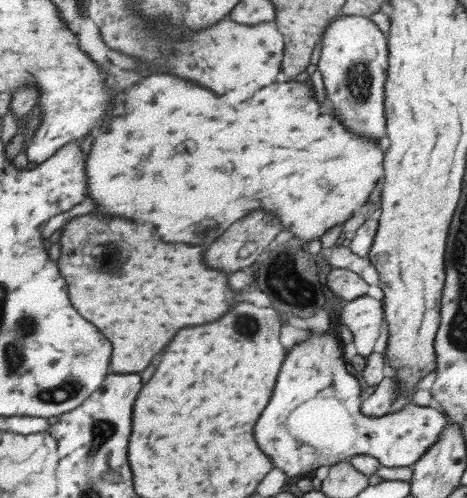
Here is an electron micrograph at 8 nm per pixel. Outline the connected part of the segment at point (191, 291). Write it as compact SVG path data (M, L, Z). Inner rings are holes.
M88 213L70 218L61 228L61 254L57 265L68 284L74 308L112 342L111 372L142 372L180 328L212 322L226 314L228 302L232 300L232 292L226 288L228 276L202 264L202 246L168 244L156 234L152 224L140 224L138 230L136 224L124 218L108 220L92 216L94 214Z

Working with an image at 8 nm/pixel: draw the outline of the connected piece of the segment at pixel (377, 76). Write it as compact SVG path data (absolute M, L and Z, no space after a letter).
M339 14L324 31L322 48L317 70L322 74L326 94L334 106L334 112L340 116L340 122L344 118L344 126L348 126L352 132L364 134L368 138L382 138L386 136L385 113L385 82L389 67L389 48L386 36L378 29L371 18L361 16L348 16Z

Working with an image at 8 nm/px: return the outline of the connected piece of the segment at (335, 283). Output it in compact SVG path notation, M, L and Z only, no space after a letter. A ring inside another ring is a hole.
M342 267L332 268L327 277L327 286L333 294L340 297L340 301L361 298L367 294L369 288L361 275Z

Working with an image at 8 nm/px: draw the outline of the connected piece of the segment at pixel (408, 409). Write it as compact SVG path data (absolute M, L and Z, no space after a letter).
M328 331L309 334L308 340L288 350L284 358L284 366L276 380L274 394L254 426L254 436L260 450L264 450L264 454L272 458L274 467L282 470L292 482L300 477L313 476L320 466L332 466L349 460L357 454L373 456L380 461L381 466L388 466L388 468L412 467L436 444L436 440L440 440L444 432L447 417L438 407L418 406L408 402L393 413L381 417L366 416L361 411L364 397L360 395L360 384L346 370L349 367L349 359L344 356L343 350L339 338L329 334Z

